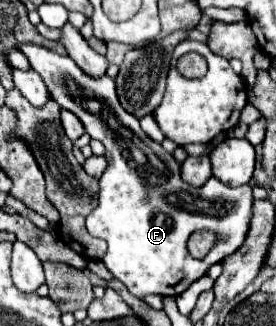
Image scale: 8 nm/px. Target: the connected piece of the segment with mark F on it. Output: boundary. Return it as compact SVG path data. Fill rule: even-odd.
M17 44L17 50L29 60L31 68L43 78L49 96L65 110L73 112L85 126L85 132L103 142L107 148L107 170L99 180L99 206L87 216L87 232L95 238L103 238L107 242L107 252L103 256L103 264L107 270L121 280L127 290L143 298L147 294L159 296L179 296L183 294L193 282L207 276L209 268L217 262L223 262L225 256L231 256L241 248L249 230L249 216L253 208L253 192L251 186L237 186L231 188L211 176L203 186L195 188L181 180L181 166L173 158L173 154L165 152L159 142L153 142L139 126L139 120L125 112L117 100L115 82L109 76L91 78L69 56L61 56L53 50L47 50L37 44ZM195 230L213 230L219 234L221 242L211 248L211 252L203 260L195 260L187 250L187 240Z

